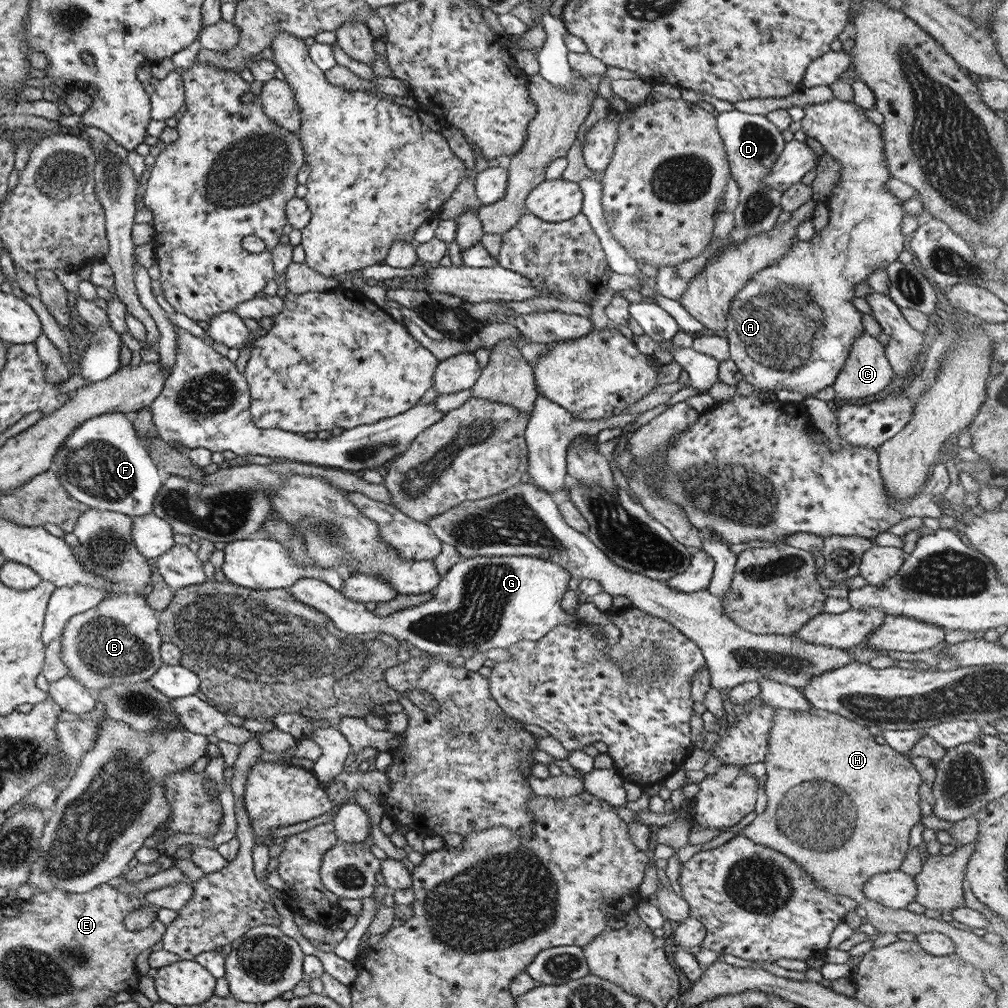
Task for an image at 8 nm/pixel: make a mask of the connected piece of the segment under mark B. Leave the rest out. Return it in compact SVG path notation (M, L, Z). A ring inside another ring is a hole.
M88 509L86 512L80 515L80 518L76 521L76 524L73 528L72 535L70 535L70 539L74 543L74 555L78 557L78 561L90 571L90 573L96 573L96 575L102 575L104 577L108 577L110 581L113 582L110 589L114 590L114 595L108 599L105 599L103 602L100 602L96 607L88 610L87 612L82 612L81 614L72 616L70 621L67 623L65 630L62 634L62 650L61 656L62 661L66 666L68 666L70 676L74 677L74 679L78 680L80 684L84 685L88 691L92 694L100 691L100 689L115 689L120 688L128 683L132 682L144 682L148 681L152 675L155 675L156 672L165 665L165 663L161 660L161 647L163 646L162 638L160 637L160 627L159 627L159 618L158 612L152 610L152 608L148 607L147 601L145 600L146 596L140 595L138 593L139 590L142 590L146 585L152 583L153 581L153 568L148 564L148 558L144 558L138 550L136 550L136 546L132 544L132 517L130 516L119 516L112 515L107 513L104 509Z

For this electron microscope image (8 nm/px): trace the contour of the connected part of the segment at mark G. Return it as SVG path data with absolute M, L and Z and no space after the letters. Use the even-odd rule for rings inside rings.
M476 556L462 559L444 574L439 586L434 590L435 595L423 604L405 608L386 618L377 616L372 607L353 602L339 594L338 589L331 588L321 580L302 578L288 588L302 604L306 604L321 614L324 614L336 629L352 636L377 636L388 634L397 640L406 640L410 645L420 649L423 653L444 657L447 659L458 656L468 659L474 653L485 654L492 648L508 649L511 644L520 641L540 640L559 625L578 627L578 618L570 617L562 611L561 601L567 592L570 573L564 567L542 558L534 556Z

